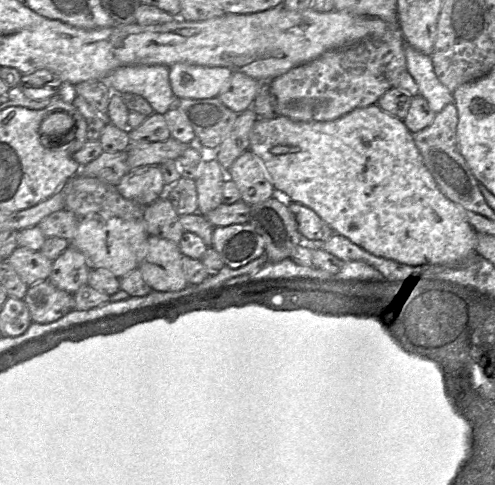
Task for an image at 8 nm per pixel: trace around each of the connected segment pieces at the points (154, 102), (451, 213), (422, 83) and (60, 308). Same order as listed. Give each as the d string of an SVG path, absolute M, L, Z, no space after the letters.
M126 65L108 74L102 81L111 91L133 93L145 98L154 113L165 114L176 104L165 65Z
M378 104L354 109L338 119L327 122L295 122L280 115L272 119L258 118L250 133L249 150L260 161L281 198L312 209L332 228L334 233L345 236L375 256L408 266L431 267L459 264L475 255L477 233L469 224L464 211L440 192L433 177L425 167L412 134L405 126L404 121L383 111Z
M405 43L406 67L416 82L419 95L436 114L446 105L453 103L451 93L437 78L431 56L423 54Z
M49 280L28 287L23 298L35 323L55 321L73 309L73 294L57 288Z

